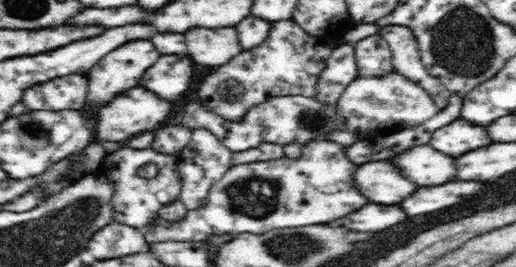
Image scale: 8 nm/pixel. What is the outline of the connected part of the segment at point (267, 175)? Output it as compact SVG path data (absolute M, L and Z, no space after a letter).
M317 139L306 142L302 146L302 155L298 159L282 157L276 161L262 161L254 164L235 166L218 181L208 193L205 205L206 209L198 208L198 213L187 211L186 219L170 225L166 229L166 223L156 219L148 225L146 241L204 241L208 235L224 235L224 233L266 233L270 229L284 229L284 227L304 227L304 225L318 225L318 223L330 223L334 219L340 219L360 207L364 207L368 201L360 193L354 193L350 189L350 169L354 169L354 163L346 158L346 147L328 139Z

